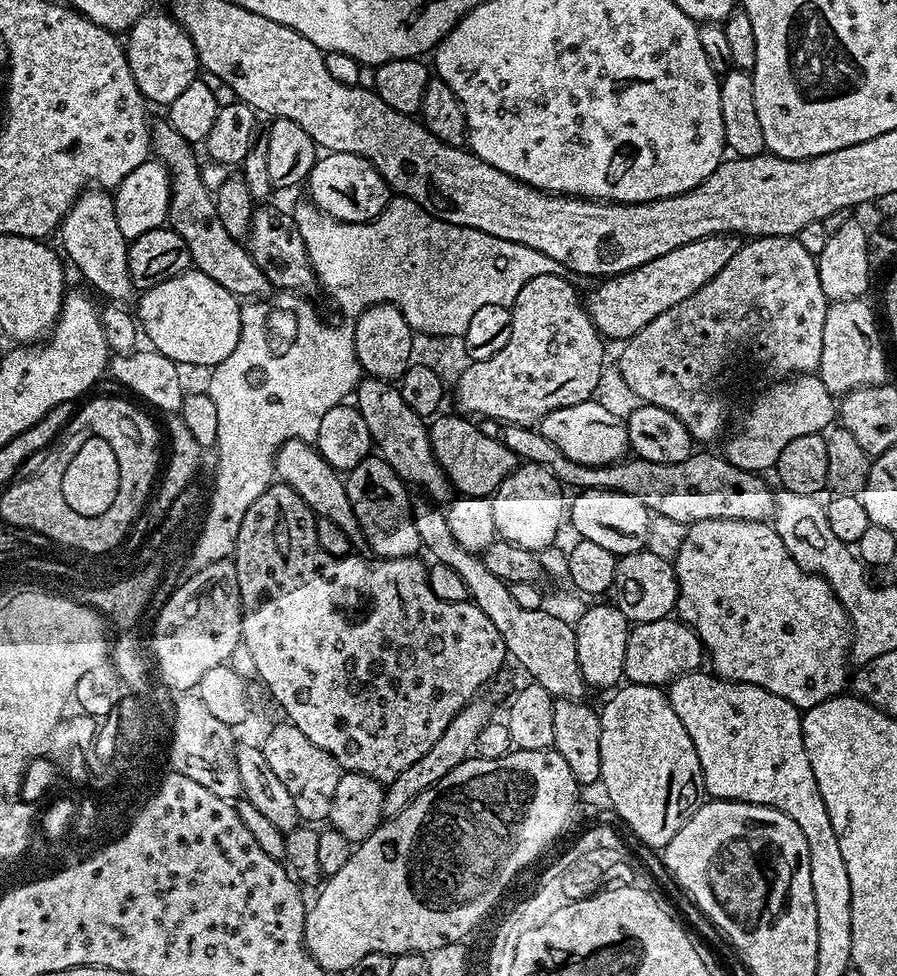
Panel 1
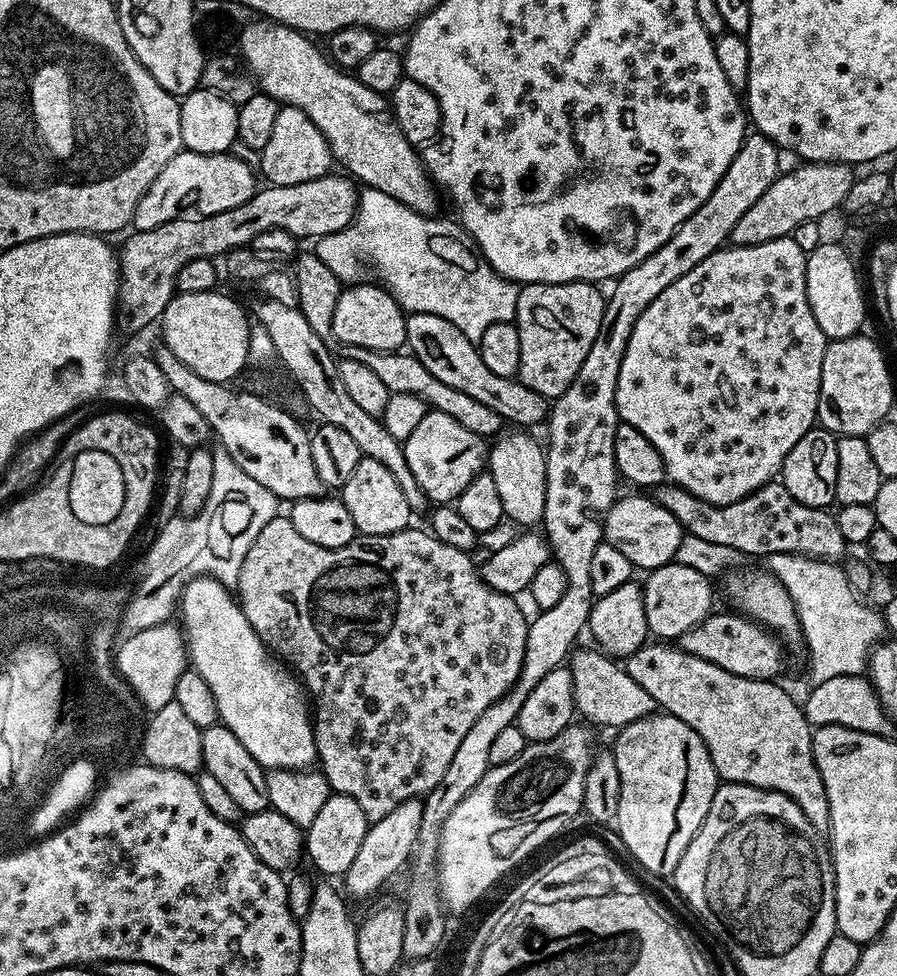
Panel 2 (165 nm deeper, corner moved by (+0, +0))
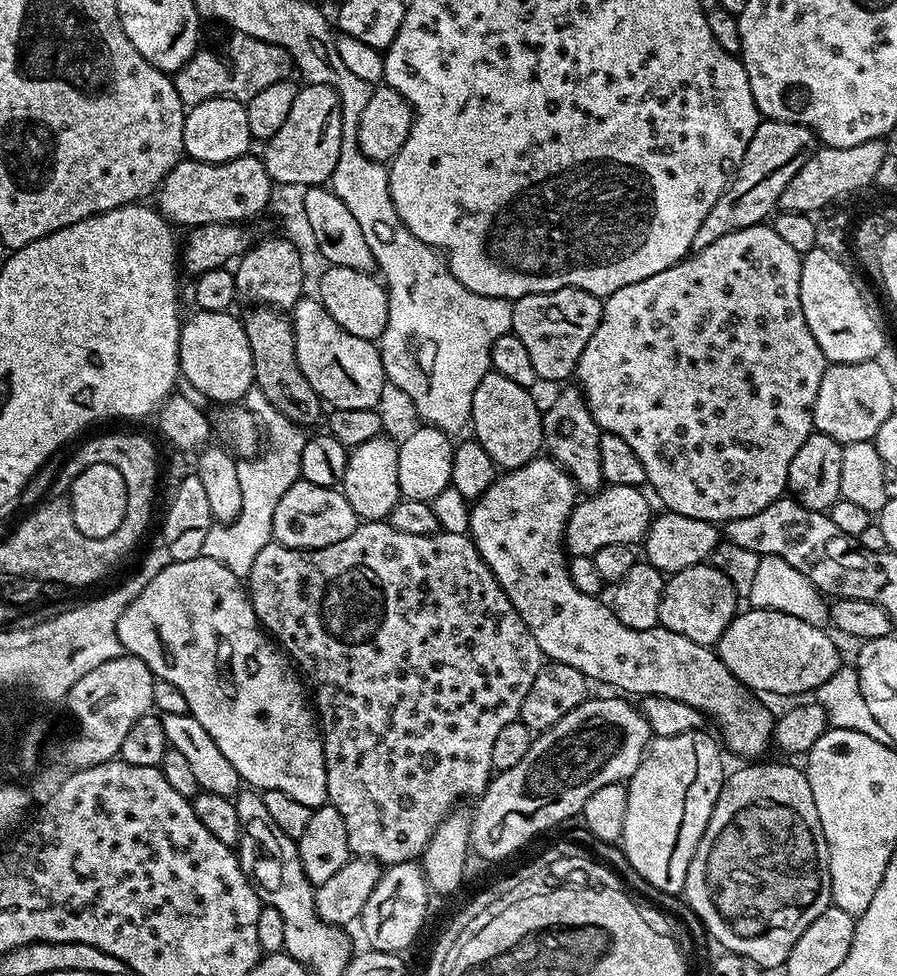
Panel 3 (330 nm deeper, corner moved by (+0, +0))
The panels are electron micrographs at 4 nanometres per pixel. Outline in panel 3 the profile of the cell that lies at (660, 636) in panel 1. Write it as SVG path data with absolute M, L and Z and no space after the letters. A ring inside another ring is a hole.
M749 607L747 611L748 612L744 612L744 610L737 611L736 616L730 622L730 626L726 626L722 638L714 645L714 651L716 655L720 657L720 661L726 666L726 670L730 670L730 674L734 674L734 678L738 678L741 684L745 684L753 693L761 694L760 692L769 692L772 696L796 696L792 698L800 698L803 697L800 696L803 692L808 692L808 694L815 693L816 688L822 686L822 682L826 682L834 673L841 671L840 652L836 649L835 642L823 632L825 629L821 627L821 625L811 624L802 618L794 618L794 614L786 614L778 610Z

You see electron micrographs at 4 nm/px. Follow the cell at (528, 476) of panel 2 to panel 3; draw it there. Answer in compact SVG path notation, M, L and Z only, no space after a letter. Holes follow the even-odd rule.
M489 370L478 382L478 390L474 390L472 403L471 431L474 438L490 454L497 469L517 468L526 462L537 459L544 448L544 418L541 405L536 405L533 393L529 389L518 386L518 382L510 382L502 374Z

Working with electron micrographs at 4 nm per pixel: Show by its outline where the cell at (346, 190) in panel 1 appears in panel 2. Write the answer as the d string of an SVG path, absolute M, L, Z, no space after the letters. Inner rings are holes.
M329 174L322 178L314 178L310 182L298 182L294 186L264 186L257 190L242 206L234 206L234 210L222 210L222 214L210 214L194 220L175 220L162 226L154 226L154 230L133 231L132 237L118 248L120 261L120 291L118 293L118 324L128 332L136 332L147 326L151 320L159 321L164 315L166 306L171 302L176 287L176 275L186 266L186 262L194 262L194 258L220 258L236 248L251 245L252 240L266 231L288 231L295 238L312 236L319 238L341 232L356 218L356 202L358 188L347 175Z

